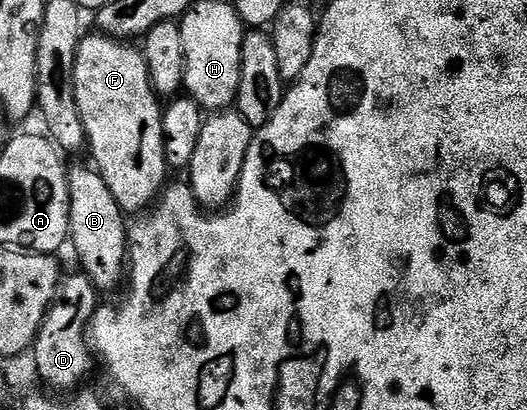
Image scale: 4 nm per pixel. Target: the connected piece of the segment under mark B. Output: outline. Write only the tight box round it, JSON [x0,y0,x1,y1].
[68,167,129,290]

